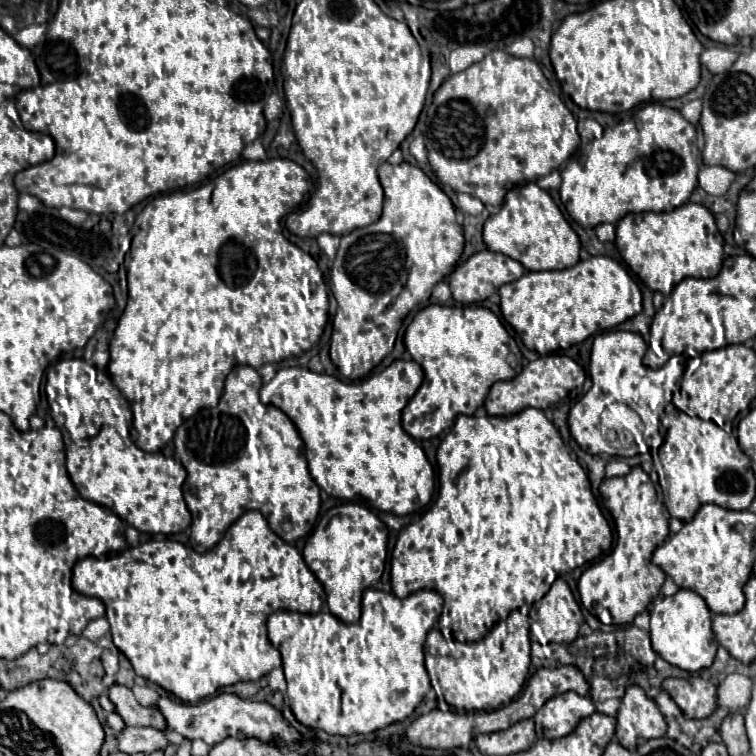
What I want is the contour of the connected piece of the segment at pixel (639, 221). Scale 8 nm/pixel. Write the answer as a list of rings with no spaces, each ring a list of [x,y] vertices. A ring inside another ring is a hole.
[[[684,204],[672,212],[642,212],[642,214],[626,214],[618,224],[616,224],[616,248],[622,254],[624,262],[630,266],[630,270],[652,290],[652,292],[662,292],[664,296],[670,296],[672,288],[682,282],[684,278],[714,278],[718,276],[724,260],[724,250],[722,250],[724,238],[716,228],[712,212],[702,206],[702,204]]]

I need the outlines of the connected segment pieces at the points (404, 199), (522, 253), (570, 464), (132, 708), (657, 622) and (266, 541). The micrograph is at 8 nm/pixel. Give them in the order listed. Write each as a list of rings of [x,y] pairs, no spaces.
[[[382,162],[378,166],[378,178],[384,188],[380,220],[342,236],[330,270],[330,290],[338,302],[338,312],[334,316],[329,354],[338,372],[352,381],[367,377],[393,349],[402,320],[420,302],[430,300],[434,284],[444,280],[456,268],[464,248],[462,226],[456,222],[456,212],[450,198],[418,166],[408,162],[398,166]]]
[[[526,182],[506,192],[500,212],[492,214],[484,222],[484,244],[492,252],[506,254],[518,260],[526,270],[564,270],[580,260],[580,240],[570,228],[560,208],[550,194],[538,188],[534,182]]]
[[[526,408],[520,414],[506,416],[506,418],[498,418],[498,416],[484,416],[484,418],[458,416],[452,430],[440,442],[440,446],[436,450],[436,460],[438,460],[438,484],[440,484],[438,500],[428,508],[428,512],[424,513],[418,521],[406,526],[400,532],[398,542],[392,550],[392,560],[390,560],[390,582],[392,582],[392,592],[398,598],[406,598],[408,594],[418,592],[422,588],[434,590],[444,598],[443,609],[438,619],[438,628],[446,640],[452,639],[453,634],[457,631],[463,632],[466,642],[476,642],[476,640],[484,638],[490,632],[490,628],[496,622],[504,620],[512,610],[518,610],[522,606],[532,606],[534,602],[538,602],[550,590],[550,584],[560,574],[568,573],[574,568],[590,562],[590,560],[596,560],[598,556],[602,556],[604,552],[610,550],[612,532],[610,532],[610,526],[608,526],[606,518],[602,516],[602,512],[600,512],[600,508],[598,508],[598,504],[592,496],[588,476],[582,470],[582,466],[576,462],[576,458],[570,456],[570,452],[566,450],[558,430],[544,416],[542,410]]]
[[[114,684],[108,690],[108,698],[116,704],[118,714],[122,716],[122,720],[128,726],[150,726],[150,728],[166,730],[168,732],[168,726],[166,726],[166,720],[162,718],[162,712],[140,706],[130,688]]]
[[[678,590],[674,596],[664,596],[650,610],[650,640],[656,654],[672,666],[698,672],[712,666],[718,642],[712,632],[712,612],[694,590]]]
[[[250,510],[246,514],[242,514],[242,518],[238,518],[228,534],[208,552],[204,554],[198,554],[194,552],[192,548],[186,548],[184,544],[180,542],[174,542],[174,540],[150,540],[150,542],[144,542],[136,548],[128,548],[112,558],[82,558],[76,562],[74,570],[72,570],[72,586],[76,592],[84,594],[84,596],[90,596],[90,598],[98,598],[104,602],[106,606],[106,618],[110,622],[110,632],[112,632],[112,640],[116,644],[116,648],[130,660],[132,668],[136,670],[138,676],[162,686],[164,690],[172,692],[174,696],[178,696],[180,700],[184,702],[198,702],[202,698],[208,698],[212,696],[218,688],[224,688],[224,686],[230,686],[230,684],[236,684],[236,682],[244,682],[244,680],[258,680],[262,676],[266,676],[270,670],[274,668],[280,668],[282,662],[280,662],[280,652],[270,644],[268,640],[268,632],[266,632],[266,618],[276,612],[276,610],[292,610],[292,612],[302,612],[302,614],[316,614],[322,610],[324,606],[324,600],[326,600],[326,594],[324,594],[324,588],[322,584],[318,582],[318,578],[310,572],[310,568],[306,566],[304,558],[300,556],[300,552],[286,544],[278,534],[274,534],[268,526],[268,522],[264,520],[264,516],[256,510]]]

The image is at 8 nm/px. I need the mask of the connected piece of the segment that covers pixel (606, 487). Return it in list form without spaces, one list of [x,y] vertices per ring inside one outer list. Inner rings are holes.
[[[632,468],[626,476],[620,478],[606,478],[600,484],[600,496],[604,500],[604,506],[610,510],[614,522],[616,522],[616,546],[612,548],[612,554],[604,556],[596,564],[588,566],[584,574],[578,580],[578,592],[580,592],[580,602],[582,606],[590,612],[596,614],[598,619],[606,625],[627,625],[634,620],[636,614],[644,612],[648,604],[658,596],[666,574],[652,564],[652,552],[668,538],[668,518],[664,516],[664,506],[656,500],[656,488],[648,474],[642,468]]]

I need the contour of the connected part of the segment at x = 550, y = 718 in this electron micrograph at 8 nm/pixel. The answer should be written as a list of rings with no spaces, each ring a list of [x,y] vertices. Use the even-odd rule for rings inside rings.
[[[564,692],[550,698],[534,716],[538,738],[562,738],[570,734],[578,722],[596,712],[594,700],[590,696],[580,696],[576,692]]]

